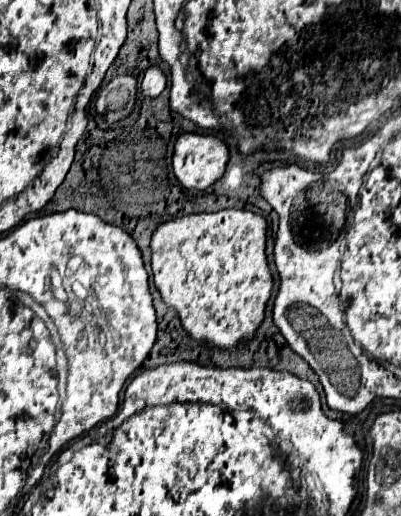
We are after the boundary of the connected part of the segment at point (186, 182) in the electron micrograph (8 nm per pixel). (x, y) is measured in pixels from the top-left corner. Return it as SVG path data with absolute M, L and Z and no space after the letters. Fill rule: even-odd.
M180 133L174 143L172 167L186 189L206 189L224 175L228 145L214 135Z

